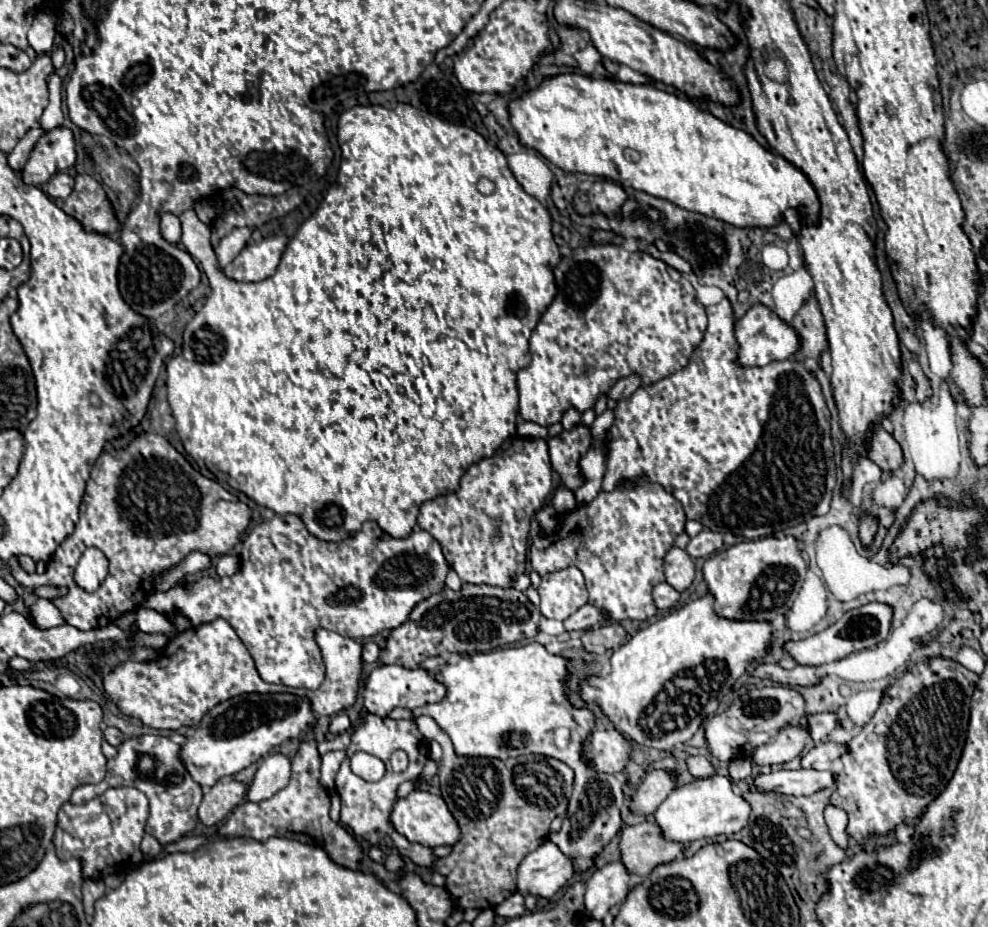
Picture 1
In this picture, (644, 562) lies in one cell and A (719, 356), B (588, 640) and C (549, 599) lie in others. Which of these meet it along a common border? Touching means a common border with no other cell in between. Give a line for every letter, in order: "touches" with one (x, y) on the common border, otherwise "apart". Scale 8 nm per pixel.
A: touches (665, 491)
B: touches (614, 620)
C: touches (579, 571)

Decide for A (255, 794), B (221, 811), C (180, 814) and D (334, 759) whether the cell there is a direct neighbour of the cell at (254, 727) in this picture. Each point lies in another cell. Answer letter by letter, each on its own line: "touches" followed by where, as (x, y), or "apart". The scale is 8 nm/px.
A: touches (266, 755)
B: touches (220, 779)
C: touches (186, 769)
D: apart

